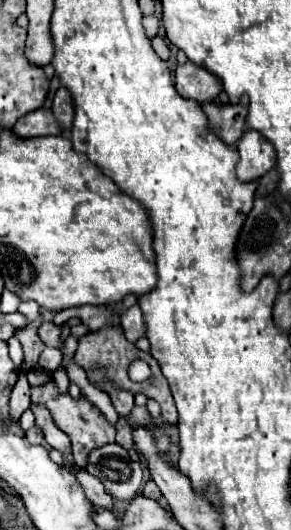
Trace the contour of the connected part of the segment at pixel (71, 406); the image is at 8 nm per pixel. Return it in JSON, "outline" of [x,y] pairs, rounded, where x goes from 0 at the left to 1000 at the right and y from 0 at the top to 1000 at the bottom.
{"outline":[[[162,719],[155,726],[107,730],[107,764],[148,764],[168,772],[189,802],[237,821],[251,840],[251,858],[271,881],[299,881],[299,862],[320,847],[354,843],[368,836],[395,836],[395,806],[368,798],[354,779],[326,764],[313,764],[292,749],[258,757],[237,742],[203,742],[203,734],[189,730],[189,719]]]}

